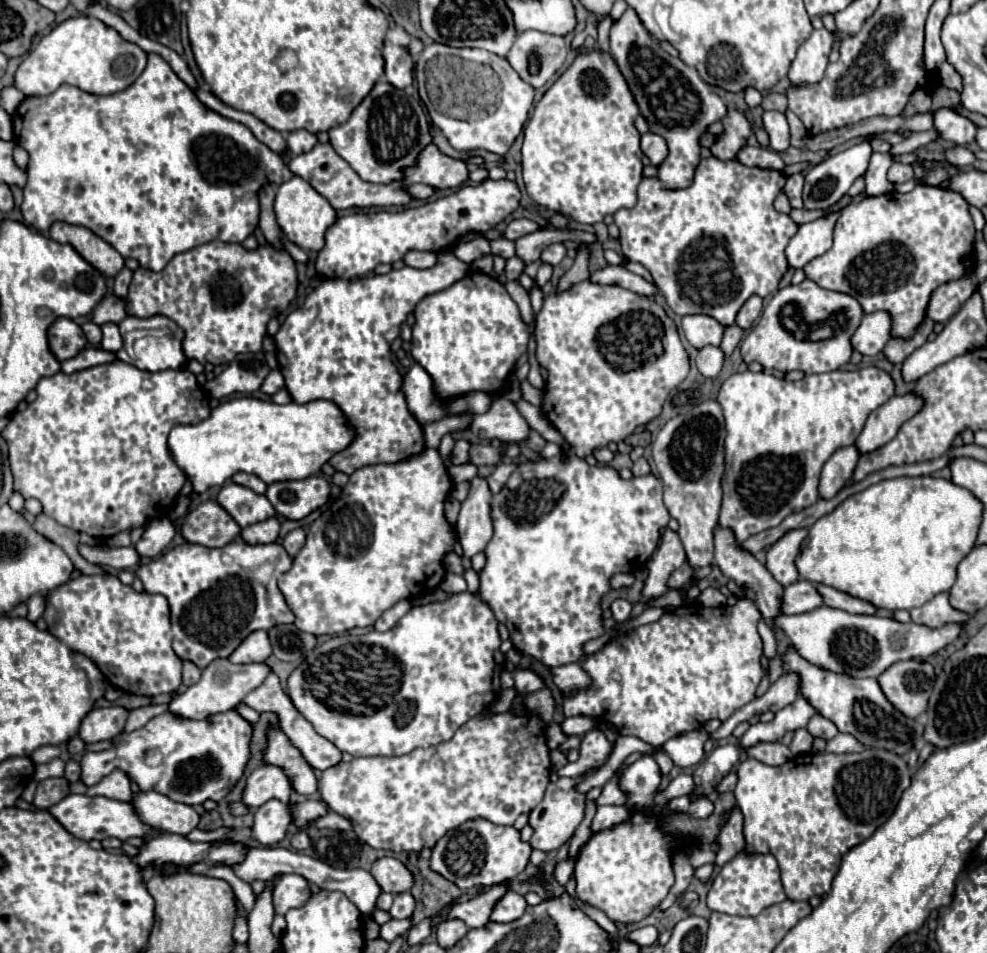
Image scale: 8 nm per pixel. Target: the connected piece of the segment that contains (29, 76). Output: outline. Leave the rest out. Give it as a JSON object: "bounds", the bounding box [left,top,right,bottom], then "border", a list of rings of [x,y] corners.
{"bounds":[14,17,146,95],"border":[[[74,17],[54,27],[30,51],[14,75],[14,85],[24,95],[48,95],[62,83],[74,85],[94,95],[112,95],[130,87],[146,67],[146,53],[122,39],[112,27],[96,17]]]}

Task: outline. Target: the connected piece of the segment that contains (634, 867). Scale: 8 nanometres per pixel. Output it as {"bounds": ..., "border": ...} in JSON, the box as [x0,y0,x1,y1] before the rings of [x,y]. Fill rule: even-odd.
{"bounds":[574,809,700,925],"border":[[[634,809],[628,821],[616,829],[594,833],[580,849],[574,867],[576,895],[580,901],[600,909],[610,921],[630,925],[646,919],[668,895],[674,885],[672,859],[676,851],[698,847],[700,841],[690,833],[672,833],[664,829],[664,817]]]}

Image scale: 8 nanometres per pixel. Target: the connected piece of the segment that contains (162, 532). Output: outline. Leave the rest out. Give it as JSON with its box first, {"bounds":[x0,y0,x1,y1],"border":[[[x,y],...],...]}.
{"bounds":[136,519,176,557],"border":[[[156,519],[142,533],[142,539],[136,543],[136,551],[142,557],[156,557],[172,541],[174,533],[176,529],[170,519]]]}

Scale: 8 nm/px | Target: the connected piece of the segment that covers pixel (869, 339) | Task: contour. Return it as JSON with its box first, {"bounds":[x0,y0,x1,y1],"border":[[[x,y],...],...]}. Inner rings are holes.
{"bounds":[852,311,892,355],"border":[[[884,311],[864,315],[858,331],[852,337],[852,345],[862,355],[876,355],[884,349],[886,341],[892,337],[892,317]]]}

